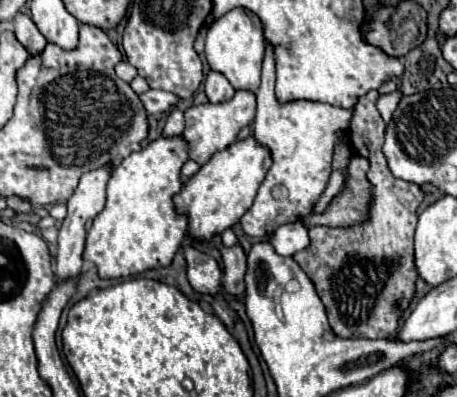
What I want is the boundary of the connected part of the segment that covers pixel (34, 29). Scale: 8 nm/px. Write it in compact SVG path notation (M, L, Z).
M18 12L16 18L14 18L14 32L16 32L16 38L24 44L24 48L30 52L30 56L34 54L40 54L46 46L46 38L42 36L42 32L38 30L38 26L34 26L32 18Z

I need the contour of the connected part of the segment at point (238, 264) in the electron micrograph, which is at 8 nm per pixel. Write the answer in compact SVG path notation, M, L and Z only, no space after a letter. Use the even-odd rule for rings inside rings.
M234 244L230 248L220 246L218 248L222 262L224 262L224 278L222 286L228 294L238 296L244 292L244 274L246 274L246 252L242 244Z

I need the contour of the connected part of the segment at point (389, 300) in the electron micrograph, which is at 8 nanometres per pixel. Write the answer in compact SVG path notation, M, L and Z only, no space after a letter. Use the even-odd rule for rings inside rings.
M370 90L368 94L359 98L354 110L354 118L350 124L348 138L350 142L362 142L362 156L368 158L370 170L366 172L366 178L370 182L370 214L364 222L358 222L348 228L328 228L328 226L314 226L308 230L310 234L310 246L306 250L300 250L294 254L294 260L300 264L300 268L306 272L306 276L312 280L318 296L322 298L328 322L334 334L354 334L354 324L376 324L376 334L394 334L398 330L398 320L402 312L410 306L414 296L414 282L416 282L416 266L414 266L414 228L418 222L416 208L424 198L424 192L420 186L398 180L390 174L386 166L386 158L382 154L384 144L384 130L386 124L380 118L376 110L376 98L378 90Z

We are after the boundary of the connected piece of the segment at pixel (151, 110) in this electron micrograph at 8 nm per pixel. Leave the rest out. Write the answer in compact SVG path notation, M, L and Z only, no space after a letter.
M148 90L140 94L140 100L146 108L148 114L158 114L158 112L168 112L170 108L176 106L178 98L170 92L160 92L160 90Z

